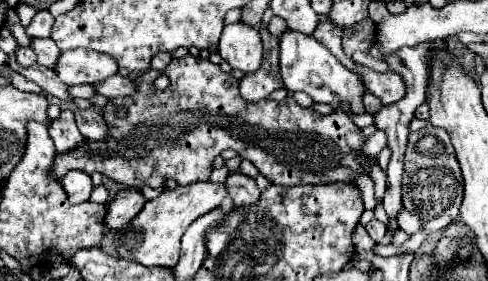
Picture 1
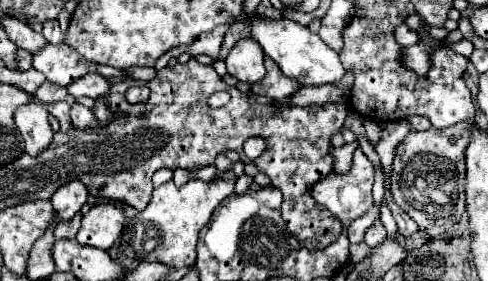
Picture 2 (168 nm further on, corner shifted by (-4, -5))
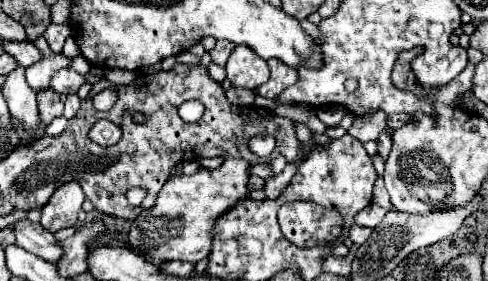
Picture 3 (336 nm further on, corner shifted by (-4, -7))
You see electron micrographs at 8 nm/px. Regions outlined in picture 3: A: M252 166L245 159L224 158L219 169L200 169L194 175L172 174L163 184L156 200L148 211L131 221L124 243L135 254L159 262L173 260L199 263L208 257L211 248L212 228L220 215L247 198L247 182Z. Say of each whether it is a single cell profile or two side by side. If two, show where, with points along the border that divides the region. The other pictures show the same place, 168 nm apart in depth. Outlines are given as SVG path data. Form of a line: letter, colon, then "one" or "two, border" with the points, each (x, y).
A: one

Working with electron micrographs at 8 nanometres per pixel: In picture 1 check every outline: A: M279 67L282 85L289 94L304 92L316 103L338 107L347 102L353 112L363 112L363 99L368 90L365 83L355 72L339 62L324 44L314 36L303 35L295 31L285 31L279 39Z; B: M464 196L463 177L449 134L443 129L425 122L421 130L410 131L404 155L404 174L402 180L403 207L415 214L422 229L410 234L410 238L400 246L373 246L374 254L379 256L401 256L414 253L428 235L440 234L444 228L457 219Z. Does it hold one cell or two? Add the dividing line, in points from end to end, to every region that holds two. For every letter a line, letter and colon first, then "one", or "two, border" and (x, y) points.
A: one
B: one

